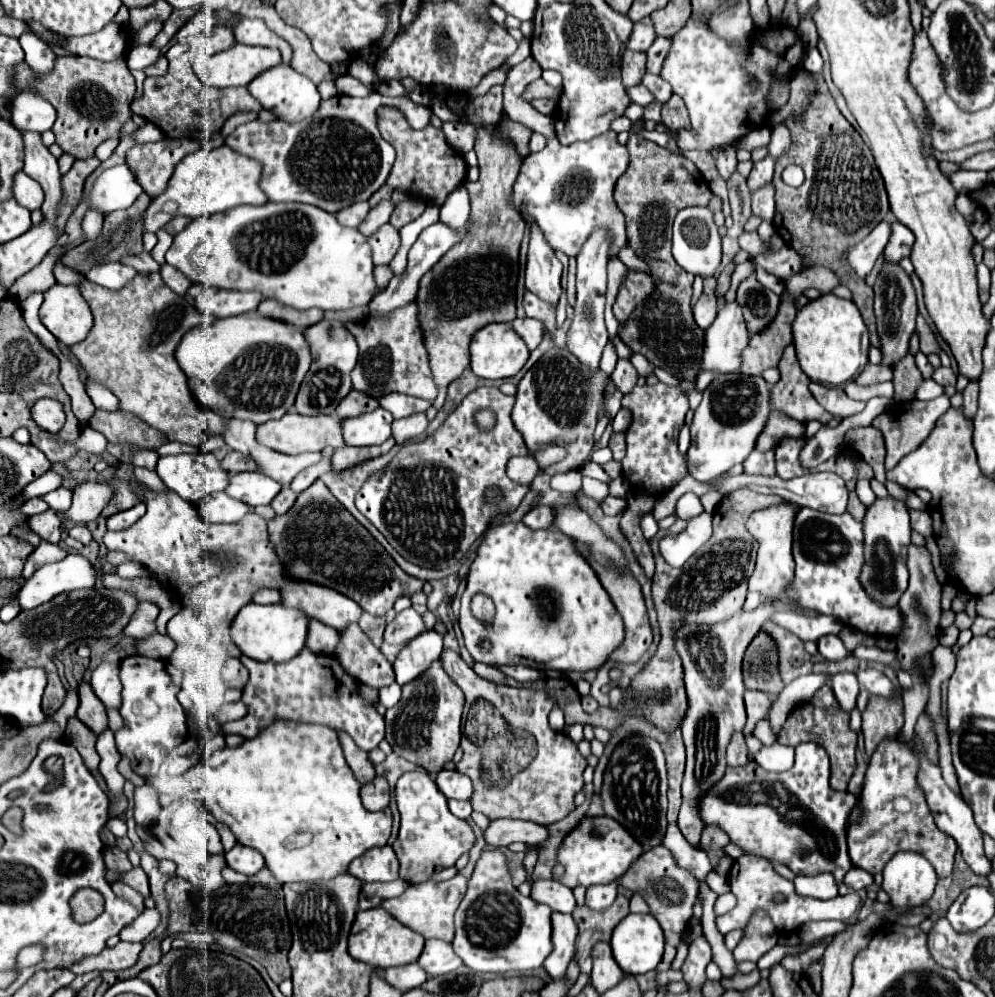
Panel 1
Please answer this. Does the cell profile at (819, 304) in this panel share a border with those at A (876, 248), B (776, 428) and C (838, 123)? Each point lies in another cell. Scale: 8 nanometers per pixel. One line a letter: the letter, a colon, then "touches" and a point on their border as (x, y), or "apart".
A: apart
B: apart
C: touches (863, 321)

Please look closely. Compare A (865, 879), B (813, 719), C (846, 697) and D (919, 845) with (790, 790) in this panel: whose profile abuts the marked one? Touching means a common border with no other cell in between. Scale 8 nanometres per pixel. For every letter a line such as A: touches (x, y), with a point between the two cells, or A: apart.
A: touches (845, 874)
B: touches (829, 762)
C: apart
D: touches (847, 845)

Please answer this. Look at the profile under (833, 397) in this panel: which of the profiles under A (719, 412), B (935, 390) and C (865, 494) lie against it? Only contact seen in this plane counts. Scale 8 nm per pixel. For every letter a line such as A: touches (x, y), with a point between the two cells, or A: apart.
A: apart
B: apart
C: apart

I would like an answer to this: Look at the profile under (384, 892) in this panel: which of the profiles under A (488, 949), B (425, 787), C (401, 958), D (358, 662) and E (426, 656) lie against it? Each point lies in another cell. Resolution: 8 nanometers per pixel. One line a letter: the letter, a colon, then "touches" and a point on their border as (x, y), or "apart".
A: apart
B: touches (405, 880)
C: touches (368, 908)
D: apart
E: apart

